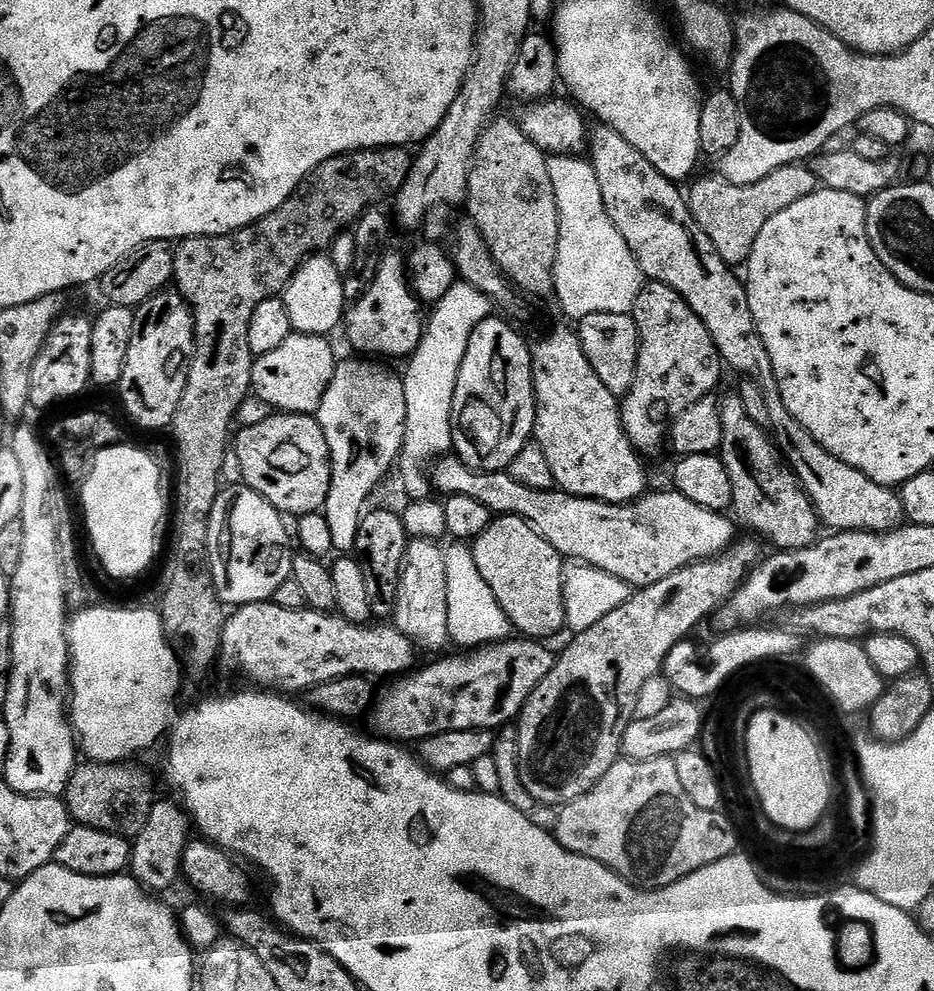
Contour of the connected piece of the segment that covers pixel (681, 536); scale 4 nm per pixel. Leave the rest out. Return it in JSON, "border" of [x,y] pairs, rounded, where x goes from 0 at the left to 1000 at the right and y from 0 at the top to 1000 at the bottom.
{"border":[[[481,458],[472,460],[461,469],[460,488],[464,493],[472,496],[472,502],[499,498],[499,503],[512,503],[516,511],[520,511],[531,521],[557,521],[569,533],[601,562],[612,567],[631,569],[633,573],[645,575],[663,585],[669,585],[678,594],[684,595],[700,587],[709,587],[713,579],[722,579],[722,575],[733,573],[748,565],[759,565],[770,557],[776,557],[784,550],[790,533],[776,518],[761,517],[747,507],[739,507],[730,497],[723,494],[716,496],[698,496],[677,505],[672,509],[650,509],[643,505],[624,505],[622,501],[611,501],[608,496],[592,494],[567,494],[567,490],[559,490],[559,486],[550,486],[547,475],[512,476],[502,472],[491,460]]]}

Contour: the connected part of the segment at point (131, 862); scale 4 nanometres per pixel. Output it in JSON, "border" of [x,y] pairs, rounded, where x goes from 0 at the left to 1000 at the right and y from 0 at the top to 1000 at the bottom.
{"border":[[[168,806],[161,817],[161,825],[156,825],[156,834],[140,849],[141,860],[137,864],[136,879],[150,892],[150,895],[163,902],[176,902],[194,883],[193,866],[197,855],[203,847],[203,824],[196,814],[191,813],[187,806]]]}

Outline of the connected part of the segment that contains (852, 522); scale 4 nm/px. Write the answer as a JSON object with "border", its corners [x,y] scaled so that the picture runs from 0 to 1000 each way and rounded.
{"border":[[[641,123],[633,126],[630,135],[630,153],[636,176],[640,180],[640,188],[645,192],[645,204],[649,208],[649,216],[653,216],[653,224],[670,240],[670,248],[679,256],[685,273],[695,284],[717,289],[752,321],[756,333],[760,333],[760,341],[764,341],[764,349],[769,353],[772,364],[779,367],[788,375],[793,375],[793,380],[800,381],[812,390],[816,398],[816,406],[820,406],[820,418],[822,419],[821,431],[829,441],[843,469],[861,492],[862,498],[869,505],[874,512],[874,520],[883,534],[896,537],[953,537],[957,533],[969,528],[968,512],[964,506],[963,495],[956,494],[952,489],[936,486],[927,478],[923,478],[914,470],[893,462],[880,449],[872,443],[842,414],[842,406],[837,406],[837,398],[833,394],[833,385],[829,377],[829,369],[824,365],[824,357],[820,357],[820,345],[816,345],[816,337],[812,337],[812,329],[807,325],[807,317],[803,317],[803,305],[801,304],[801,292],[798,284],[787,279],[785,271],[776,266],[774,260],[764,252],[764,244],[756,240],[756,236],[745,227],[745,221],[741,219],[741,213],[737,211],[737,204],[731,193],[727,194],[725,187],[715,182],[662,131],[657,131],[652,125]]]}

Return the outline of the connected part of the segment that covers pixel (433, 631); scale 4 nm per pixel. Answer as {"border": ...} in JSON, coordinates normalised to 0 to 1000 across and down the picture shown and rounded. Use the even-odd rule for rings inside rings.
{"border":[[[438,544],[433,559],[433,569],[428,572],[428,583],[424,586],[424,606],[420,608],[419,629],[446,655],[467,658],[481,653],[480,604],[478,603],[476,554],[468,546]]]}

